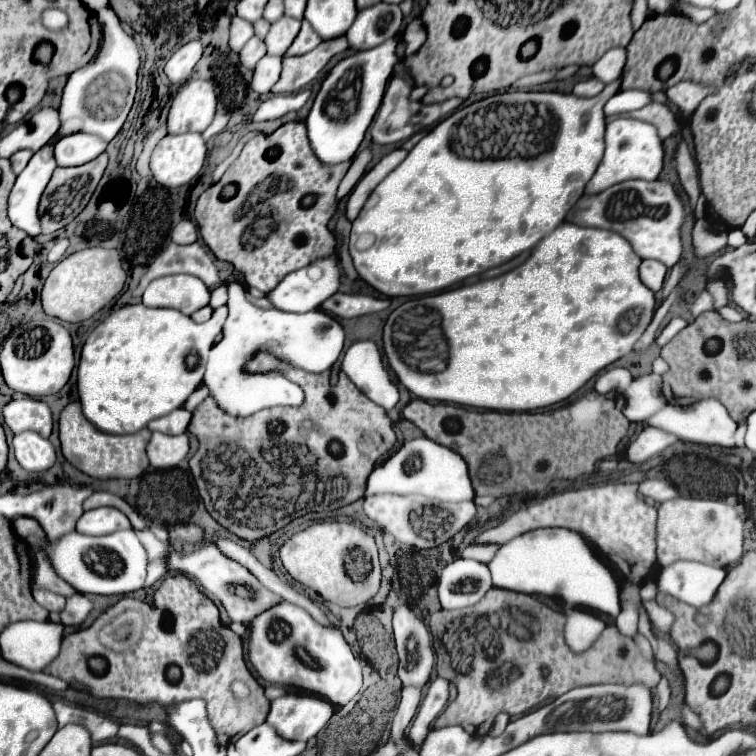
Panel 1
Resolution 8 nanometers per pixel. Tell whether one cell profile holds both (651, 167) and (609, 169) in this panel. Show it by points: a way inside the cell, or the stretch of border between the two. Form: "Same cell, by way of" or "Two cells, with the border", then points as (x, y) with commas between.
Same cell, by way of (630, 165)

